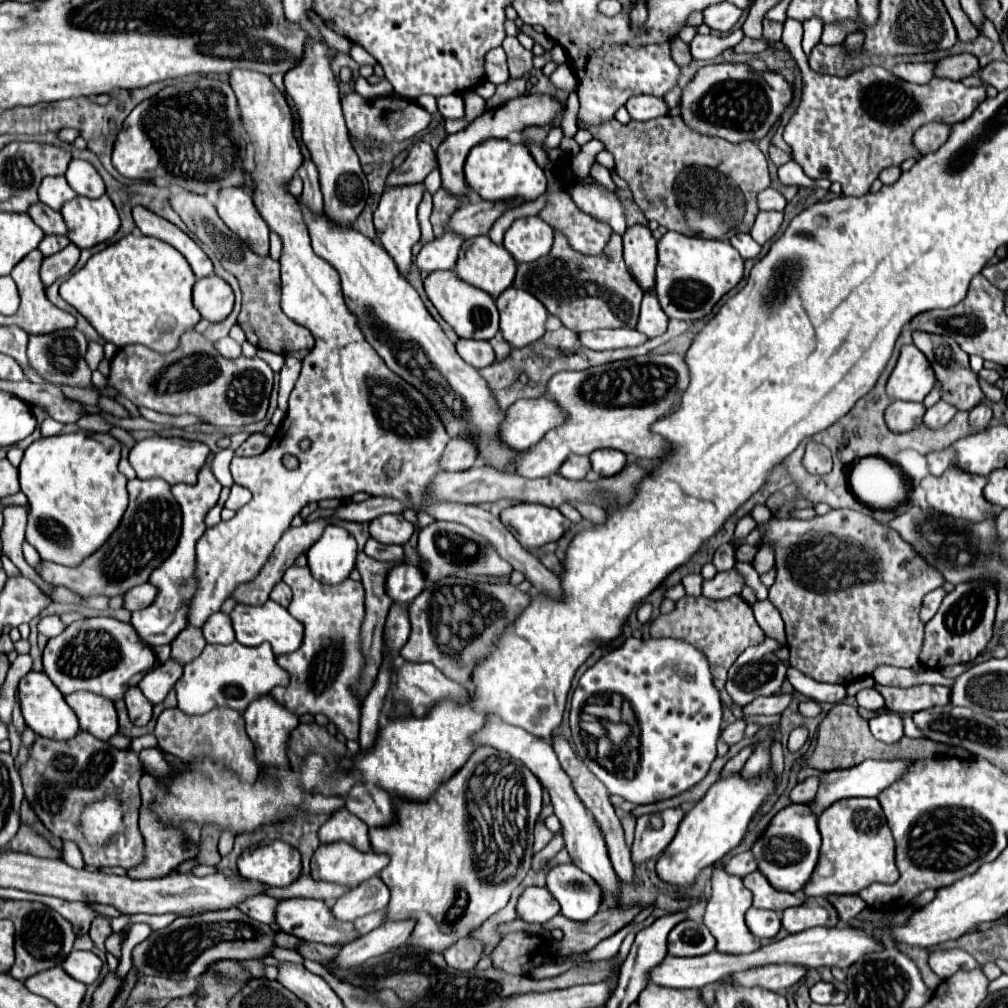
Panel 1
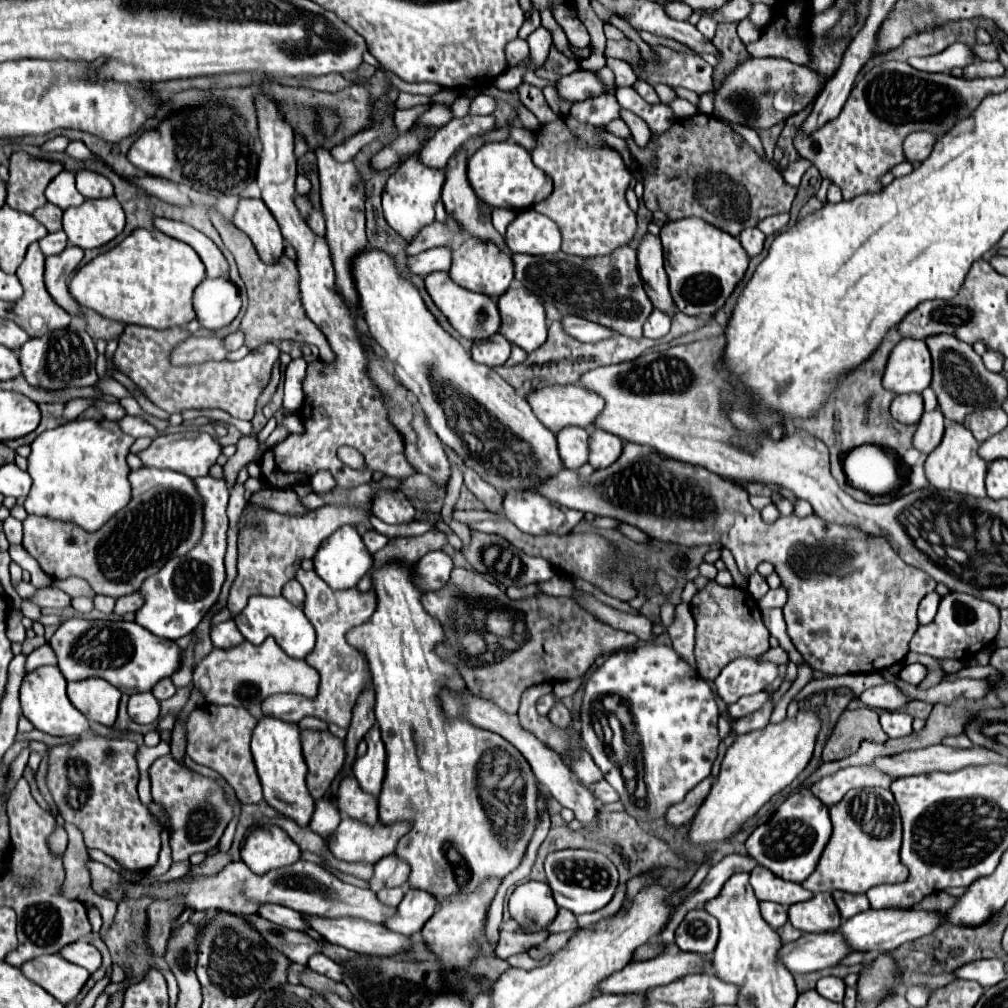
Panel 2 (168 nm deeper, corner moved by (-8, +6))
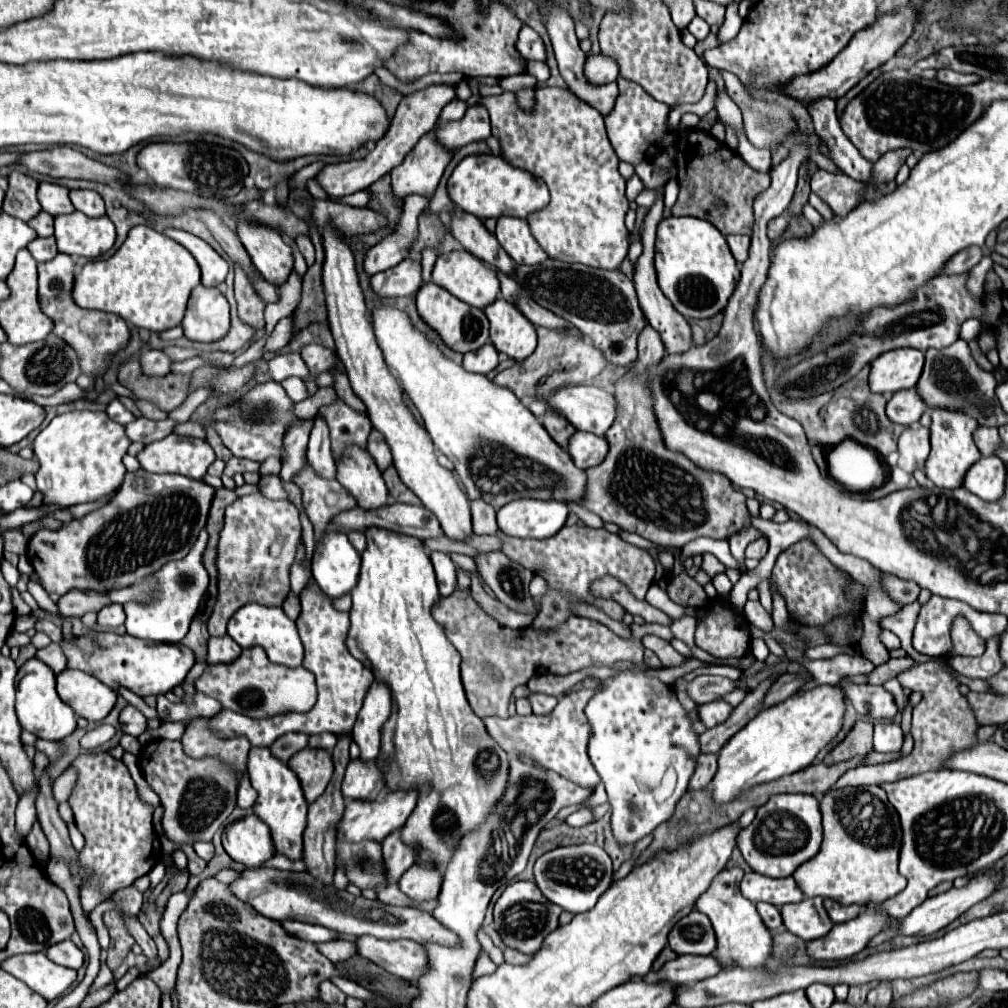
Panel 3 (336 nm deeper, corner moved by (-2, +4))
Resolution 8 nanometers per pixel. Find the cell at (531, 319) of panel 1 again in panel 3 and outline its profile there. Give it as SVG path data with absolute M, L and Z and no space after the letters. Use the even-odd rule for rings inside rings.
M499 298L485 308L485 314L491 322L491 342L499 352L517 362L535 352L535 326L523 316L523 312L515 304Z

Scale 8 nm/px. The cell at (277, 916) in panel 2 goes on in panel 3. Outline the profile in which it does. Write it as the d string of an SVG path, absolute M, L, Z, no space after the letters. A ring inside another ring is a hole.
M281 920L281 926L301 938L301 940L309 940L309 942L329 942L333 938L337 938L335 930L325 930L323 926L317 924L309 924L309 922L299 922L299 920Z

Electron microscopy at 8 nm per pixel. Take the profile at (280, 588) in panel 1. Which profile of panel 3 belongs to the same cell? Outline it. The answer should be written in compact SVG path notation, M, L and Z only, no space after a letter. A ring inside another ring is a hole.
M289 592L289 596L287 596L287 598L285 598L285 602L283 602L283 610L285 610L285 614L287 614L291 620L295 620L295 618L299 616L299 612L301 612L299 596L297 596L297 594L293 594L293 592Z

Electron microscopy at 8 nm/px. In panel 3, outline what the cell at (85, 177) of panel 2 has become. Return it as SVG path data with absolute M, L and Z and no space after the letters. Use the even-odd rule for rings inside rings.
M71 190L69 198L77 210L81 210L87 216L103 216L105 214L105 202L95 190Z

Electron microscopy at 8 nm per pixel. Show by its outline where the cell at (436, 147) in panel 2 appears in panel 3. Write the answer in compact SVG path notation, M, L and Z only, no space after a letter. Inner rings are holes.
M471 106L467 108L461 120L445 122L435 130L437 142L441 142L447 150L453 152L475 140L487 140L489 136L491 136L491 122L483 106Z

